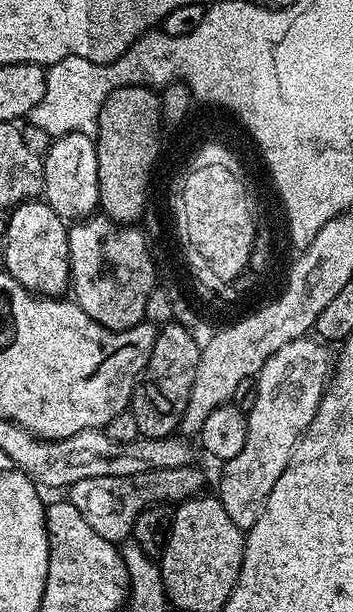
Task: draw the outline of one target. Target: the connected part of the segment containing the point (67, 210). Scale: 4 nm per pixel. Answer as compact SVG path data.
M61 134L43 160L42 197L65 220L86 220L99 210L99 181L95 140L89 134Z

